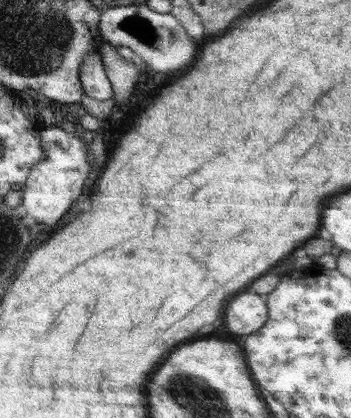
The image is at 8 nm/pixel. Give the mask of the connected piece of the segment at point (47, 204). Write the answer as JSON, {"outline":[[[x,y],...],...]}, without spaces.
{"outline":[[[46,125],[45,130],[41,130],[40,138],[45,158],[31,168],[21,191],[21,203],[25,207],[26,216],[34,219],[36,224],[53,226],[81,196],[85,180],[91,172],[91,164],[87,160],[89,152],[85,144],[75,134],[67,134],[59,126]]]}

